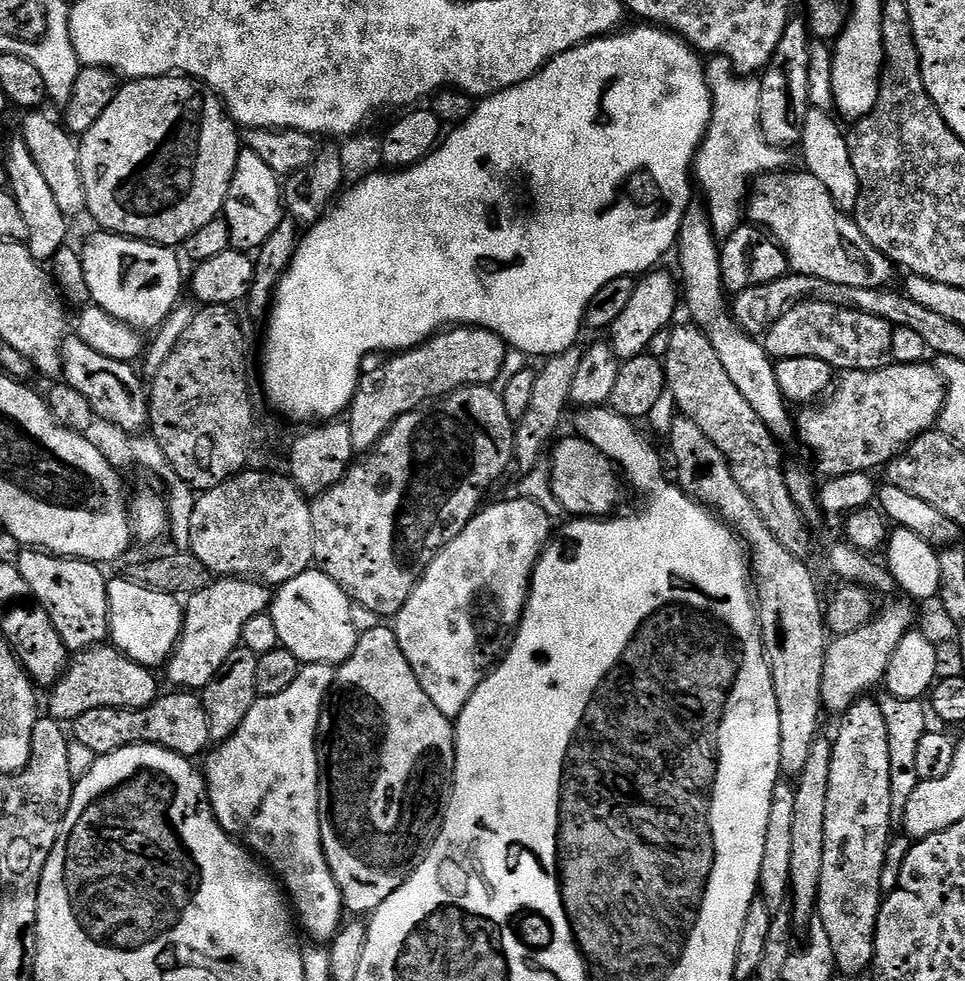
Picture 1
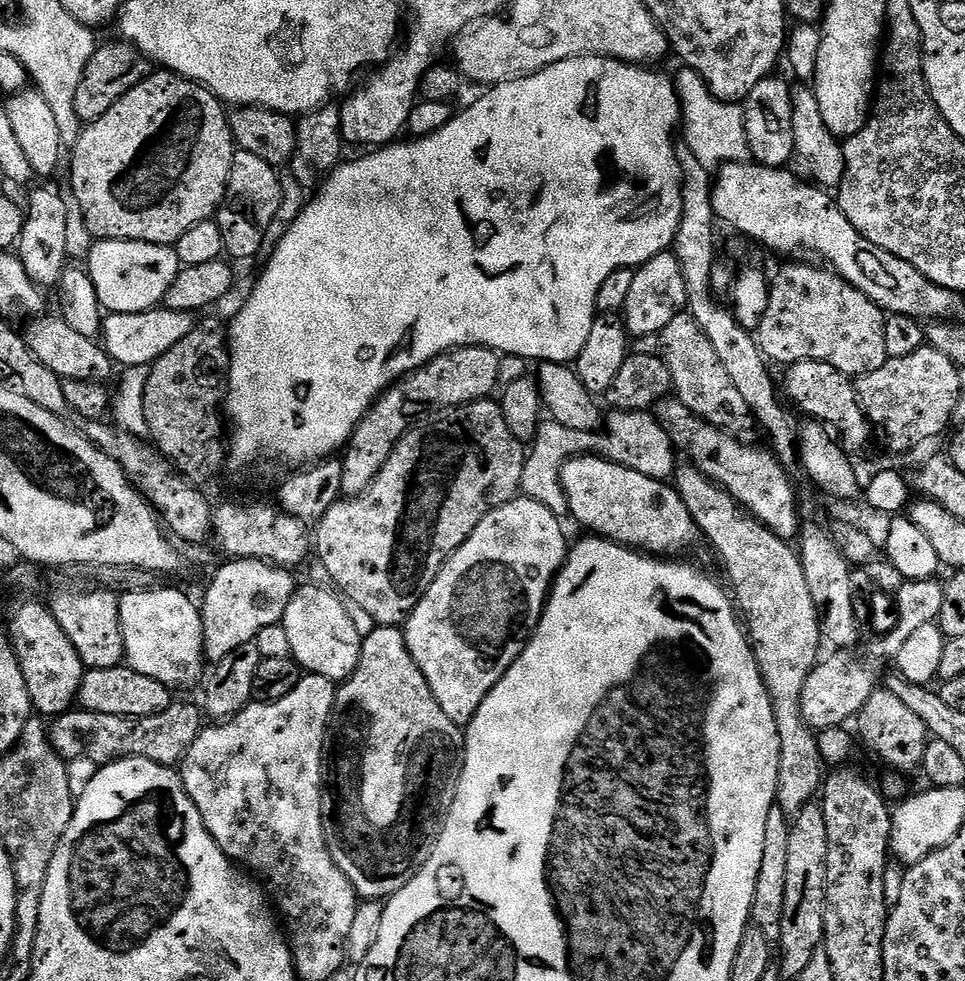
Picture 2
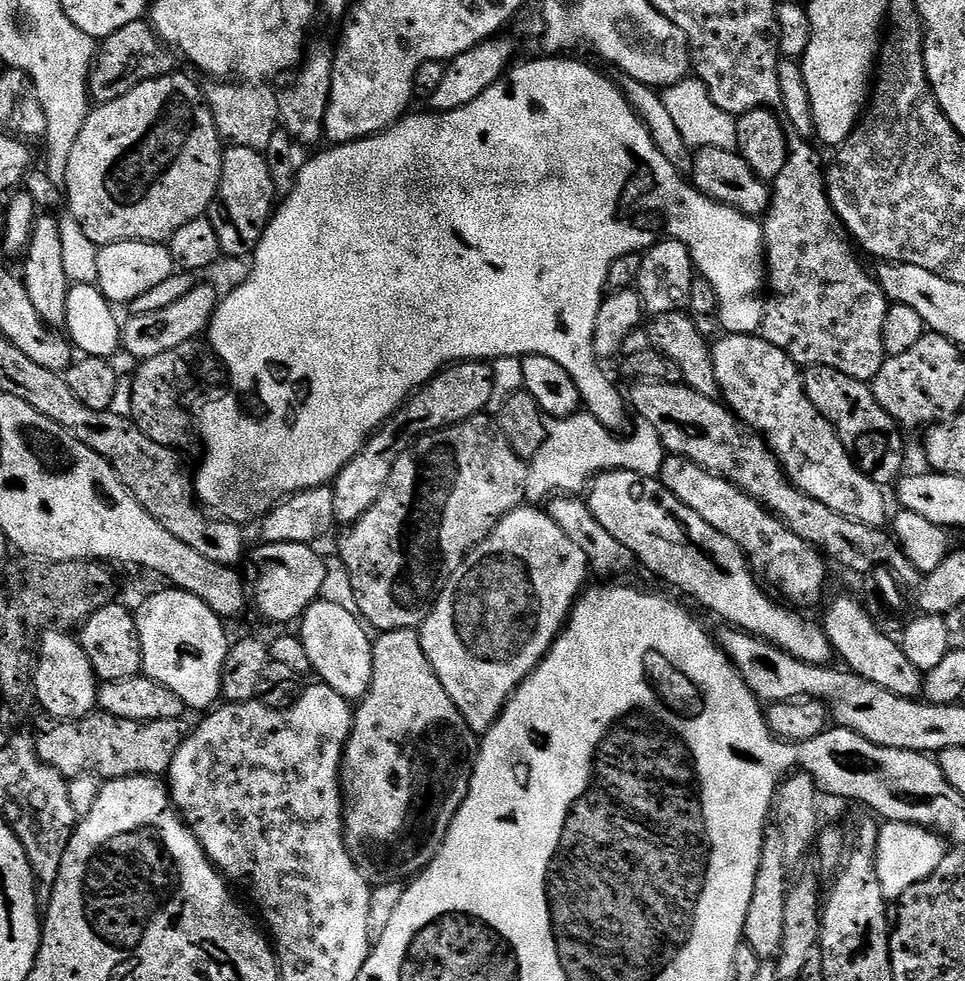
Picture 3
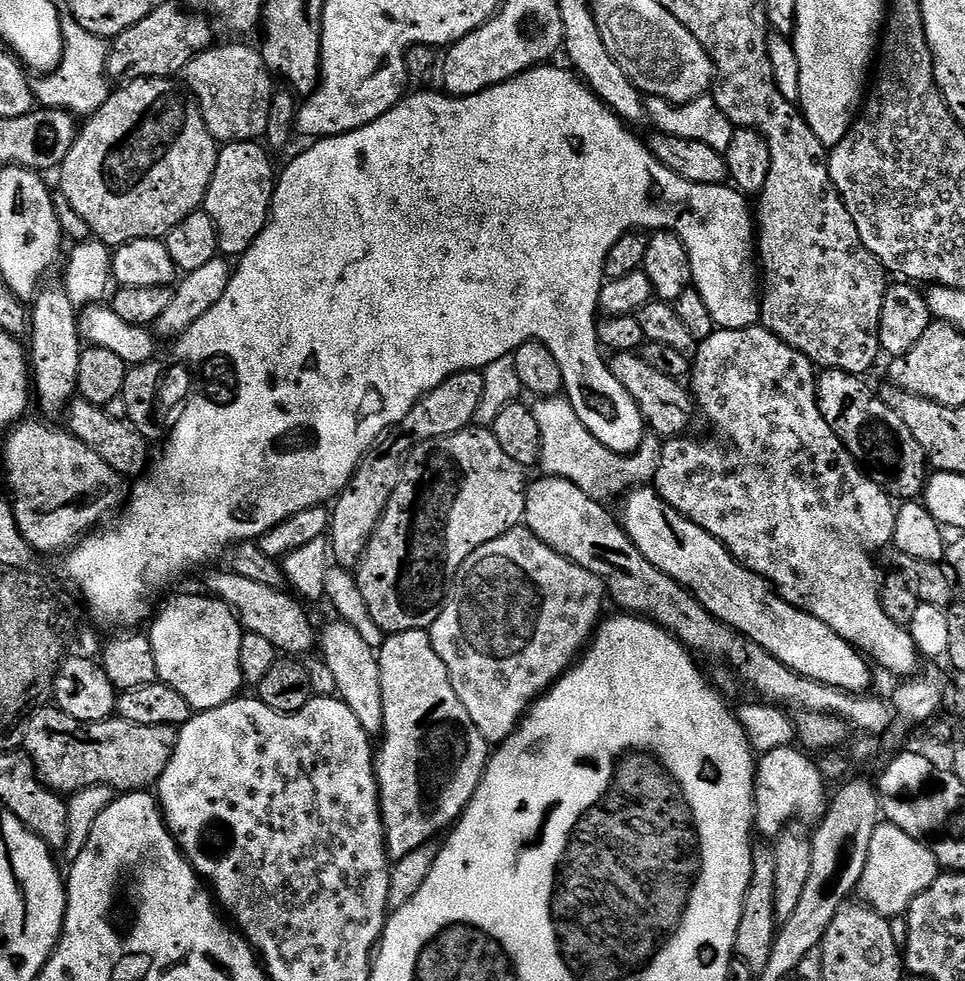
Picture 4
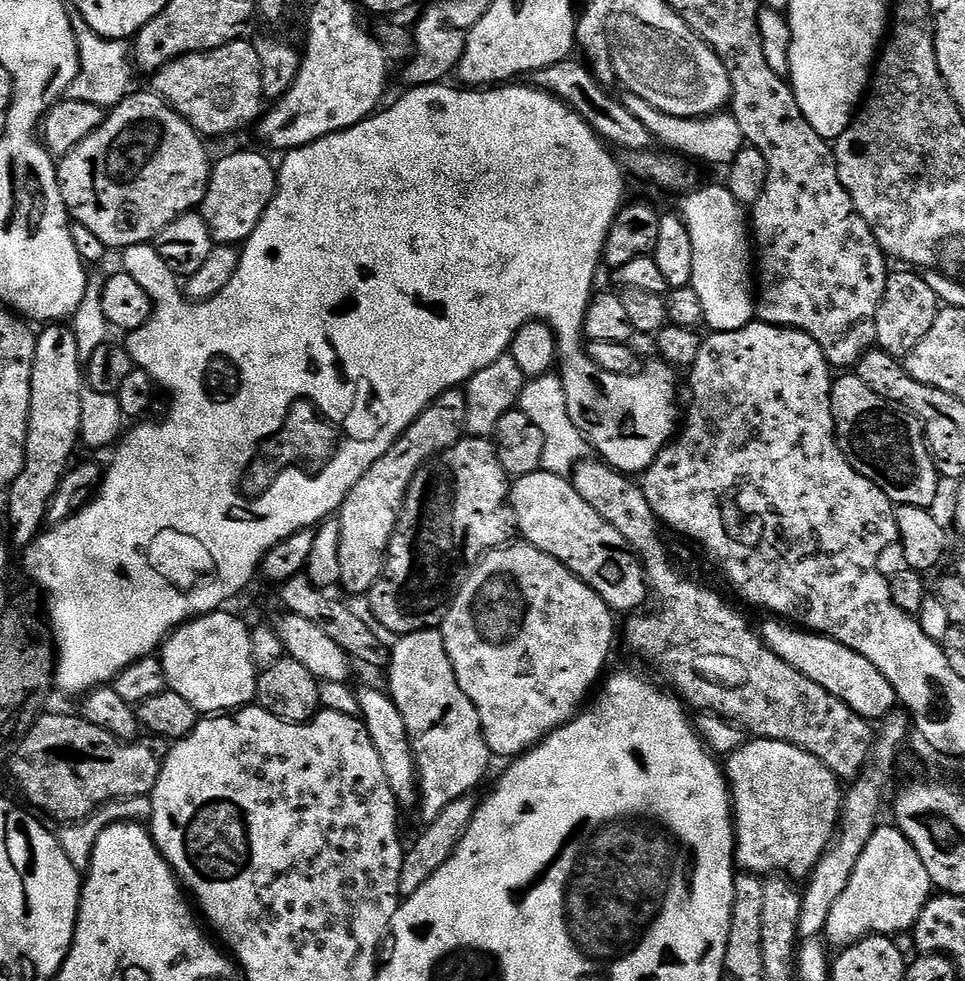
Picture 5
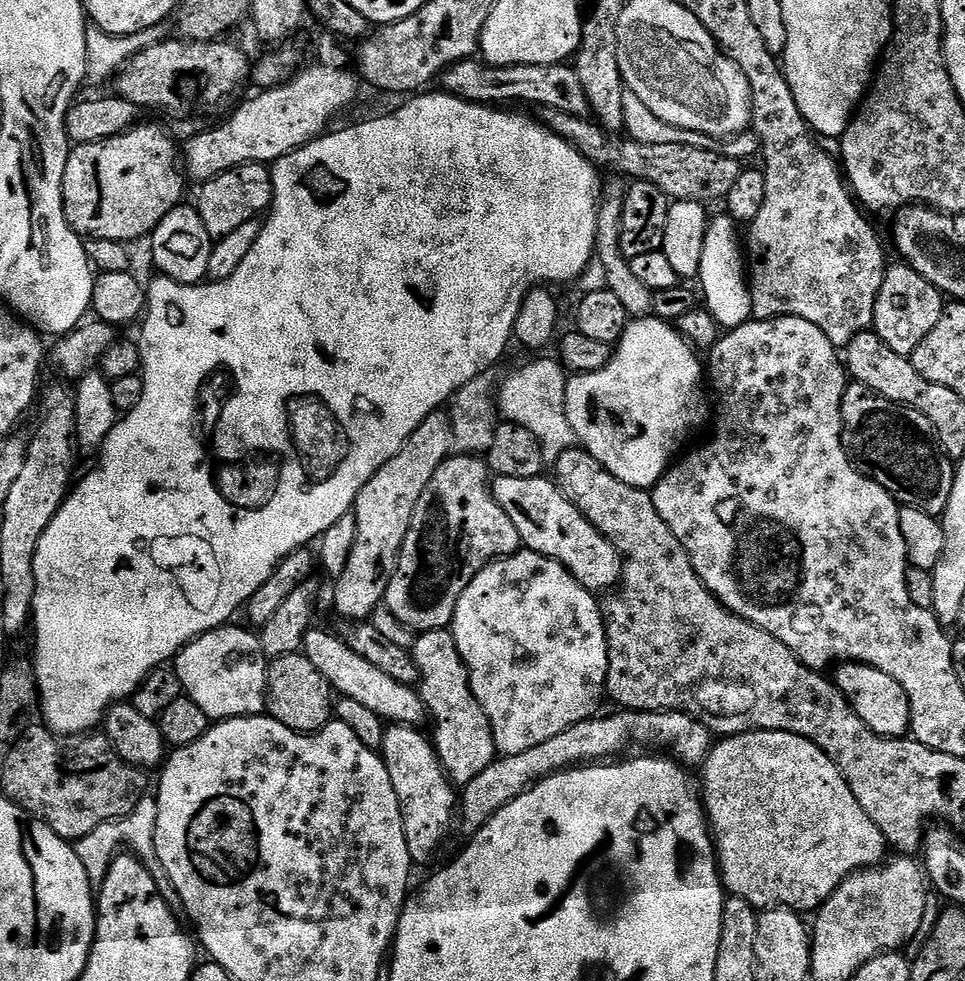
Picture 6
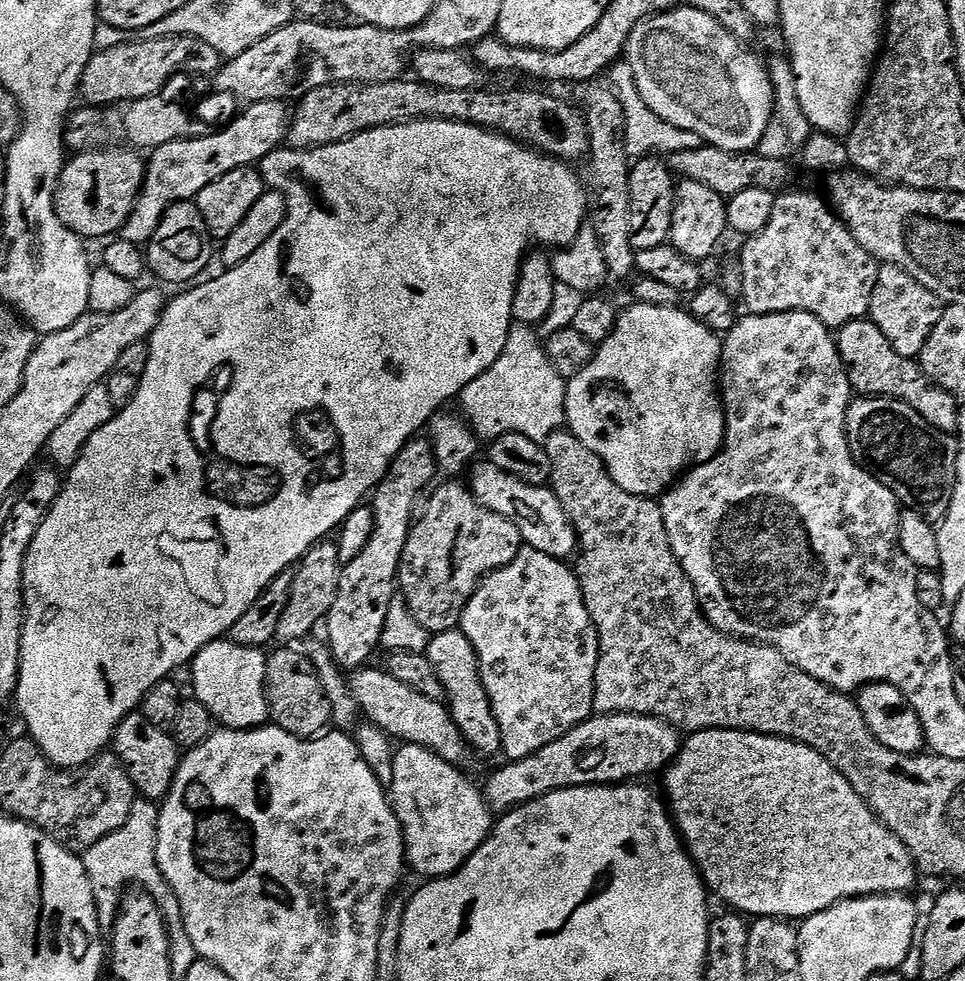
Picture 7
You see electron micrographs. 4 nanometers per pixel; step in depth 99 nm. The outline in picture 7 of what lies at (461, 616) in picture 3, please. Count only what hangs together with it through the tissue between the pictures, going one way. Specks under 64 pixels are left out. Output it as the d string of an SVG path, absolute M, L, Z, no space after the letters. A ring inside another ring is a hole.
M527 546L521 547L520 553L514 558L514 562L502 566L498 571L491 572L490 575L481 580L479 588L470 598L470 602L462 614L459 629L466 634L466 638L470 638L470 646L474 646L474 650L478 654L482 686L486 686L486 694L490 698L494 718L498 718L498 730L502 734L502 752L503 755L506 754L505 757L508 760L521 760L534 754L534 750L542 750L542 746L550 746L550 742L562 738L562 734L574 730L574 726L586 722L589 716L593 715L600 639L598 638L598 630L590 618L590 610L586 610L586 602L582 598L582 590L576 573L565 561L555 560L550 554L542 554Z

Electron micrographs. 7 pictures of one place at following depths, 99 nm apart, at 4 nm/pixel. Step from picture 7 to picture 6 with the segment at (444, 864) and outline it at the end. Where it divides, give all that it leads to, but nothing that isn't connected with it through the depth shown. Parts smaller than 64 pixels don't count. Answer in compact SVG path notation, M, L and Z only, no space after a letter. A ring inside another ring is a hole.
M388 724L378 749L386 770L390 770L390 782L394 782L394 794L398 794L402 810L406 846L417 865L426 863L439 850L458 808L457 789L444 773L431 739L420 731L419 727L407 724Z

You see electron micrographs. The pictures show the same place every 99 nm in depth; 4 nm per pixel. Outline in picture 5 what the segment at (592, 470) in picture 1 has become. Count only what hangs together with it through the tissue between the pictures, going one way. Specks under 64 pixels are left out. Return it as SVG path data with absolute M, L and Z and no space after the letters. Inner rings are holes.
M768 618L764 625L759 625L758 631L767 648L785 660L794 670L806 674L810 682L818 682L822 690L830 690L834 698L842 698L850 710L854 710L862 719L869 722L883 722L897 711L898 701L894 686L886 682L886 674L862 658L850 646L842 646L829 636L820 636L817 632L801 630L780 618Z

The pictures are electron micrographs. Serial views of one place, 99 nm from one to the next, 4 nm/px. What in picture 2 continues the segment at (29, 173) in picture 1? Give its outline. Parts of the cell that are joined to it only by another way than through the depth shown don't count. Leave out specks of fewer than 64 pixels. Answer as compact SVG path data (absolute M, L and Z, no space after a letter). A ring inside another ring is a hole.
M36 188L26 200L24 229L20 235L18 255L26 274L41 289L55 289L63 278L65 269L69 267L70 257L66 250L66 202L62 202L60 188Z

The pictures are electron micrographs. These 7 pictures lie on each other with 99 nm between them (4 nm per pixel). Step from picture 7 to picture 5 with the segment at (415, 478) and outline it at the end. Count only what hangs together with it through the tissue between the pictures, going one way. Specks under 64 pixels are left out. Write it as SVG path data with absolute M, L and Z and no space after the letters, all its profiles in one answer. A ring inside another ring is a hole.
M460 388L443 392L434 403L412 423L358 478L354 490L346 494L344 504L338 513L340 521L340 541L338 542L338 563L342 565L339 587L348 591L349 597L363 596L378 582L384 569L384 559L388 556L390 538L396 529L396 518L404 505L410 482L418 474L423 464L434 456L454 446L465 435L467 422L467 398Z

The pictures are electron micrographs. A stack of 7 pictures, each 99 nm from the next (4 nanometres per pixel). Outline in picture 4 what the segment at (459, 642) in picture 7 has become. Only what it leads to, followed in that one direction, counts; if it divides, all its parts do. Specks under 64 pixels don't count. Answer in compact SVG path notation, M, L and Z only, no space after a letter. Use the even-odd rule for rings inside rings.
M419 628L418 630L406 630L405 632L393 632L384 641L384 645L378 651L380 658L380 681L382 682L382 714L384 715L384 726L382 729L382 737L384 736L384 741L379 741L378 747L374 752L374 763L376 765L376 781L380 787L380 813L384 819L384 842L388 845L388 858L389 861L395 862L406 858L406 854L411 854L413 850L418 850L423 844L431 844L437 838L436 835L441 832L441 834L447 833L449 829L455 825L456 821L463 816L464 812L468 809L468 803L474 798L474 794L478 790L478 786L482 782L484 777L484 771L488 765L490 759L490 745L486 738L482 738L482 734L478 734L478 726L474 726L474 721L470 718L470 714L466 714L466 706L462 706L462 698L458 698L458 694L454 694L454 686L450 682L450 674L446 670L446 662L442 662L442 658L438 658L438 650L434 650L434 642L432 641L431 631Z

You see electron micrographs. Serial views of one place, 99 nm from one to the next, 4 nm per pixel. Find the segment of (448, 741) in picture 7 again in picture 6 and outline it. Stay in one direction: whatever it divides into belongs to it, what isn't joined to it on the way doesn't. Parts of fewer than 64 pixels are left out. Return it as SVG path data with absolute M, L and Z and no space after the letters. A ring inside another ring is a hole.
M319 626L308 629L304 636L302 655L318 669L318 674L330 682L333 693L340 698L354 698L366 710L372 710L378 714L378 718L388 724L407 724L409 726L420 726L425 723L426 713L424 703L419 691L413 685L403 684L395 678L389 678L383 670L377 670L362 654L354 654L350 650L347 639L331 636L323 632Z

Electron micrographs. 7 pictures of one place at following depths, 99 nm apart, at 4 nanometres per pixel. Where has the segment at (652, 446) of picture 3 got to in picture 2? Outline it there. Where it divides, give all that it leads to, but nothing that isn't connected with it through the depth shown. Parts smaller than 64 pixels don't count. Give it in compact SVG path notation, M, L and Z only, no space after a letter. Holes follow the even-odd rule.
M613 411L611 415L612 417L609 420L607 417L606 420L608 436L603 436L603 431L600 430L595 432L570 430L570 426L562 426L557 420L545 419L540 429L536 431L536 438L531 441L524 457L520 492L529 500L542 502L542 506L546 506L550 514L561 518L567 517L569 515L568 503L560 481L562 466L576 456L589 454L613 460L615 464L621 464L630 470L638 470L638 474L646 474L646 478L667 481L678 467L678 453L655 415L651 411Z

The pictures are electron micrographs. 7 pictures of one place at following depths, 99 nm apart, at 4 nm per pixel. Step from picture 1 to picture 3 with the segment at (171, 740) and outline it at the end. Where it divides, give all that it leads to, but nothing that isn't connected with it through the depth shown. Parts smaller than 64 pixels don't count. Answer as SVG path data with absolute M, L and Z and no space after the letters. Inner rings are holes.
M99 710L90 716L83 716L80 720L43 719L37 722L36 728L34 727L36 749L42 762L54 766L54 770L58 770L69 778L86 775L99 776L104 782L127 776L163 777L174 762L174 754L178 754L182 742L188 737L190 731L187 719L134 722L130 718L114 718Z

